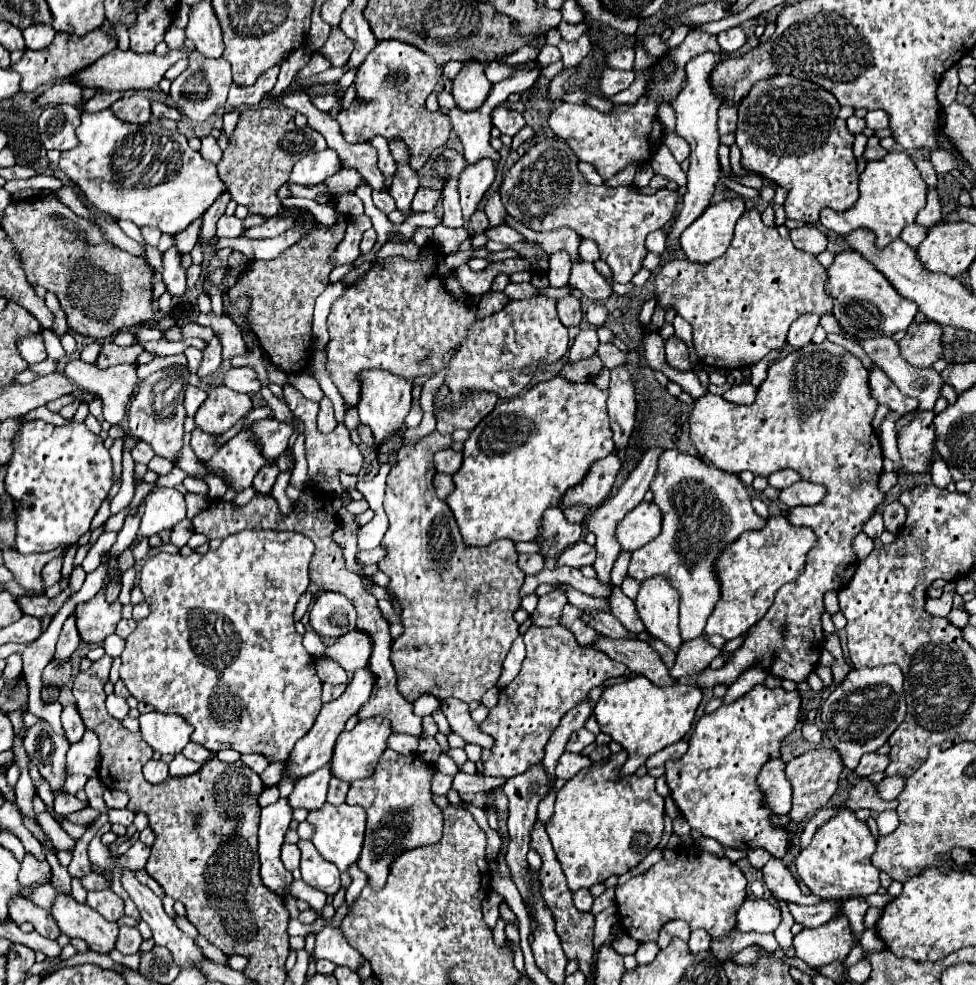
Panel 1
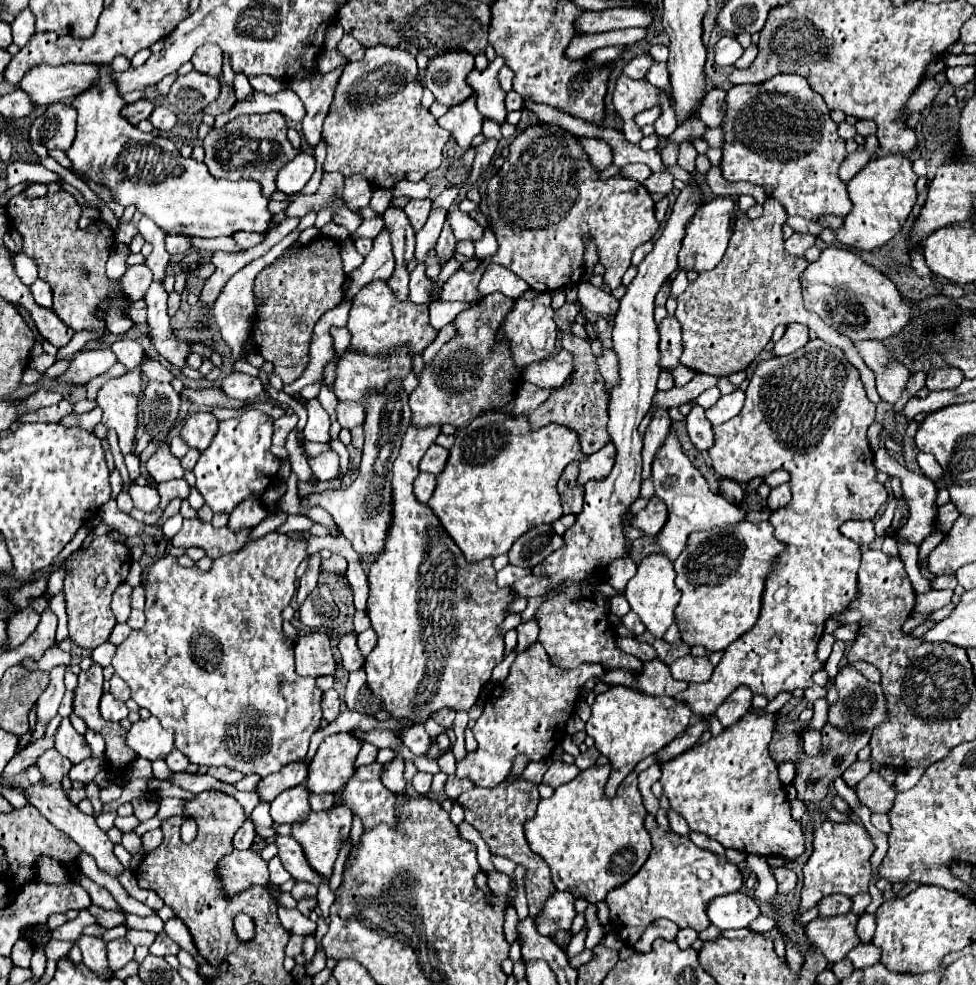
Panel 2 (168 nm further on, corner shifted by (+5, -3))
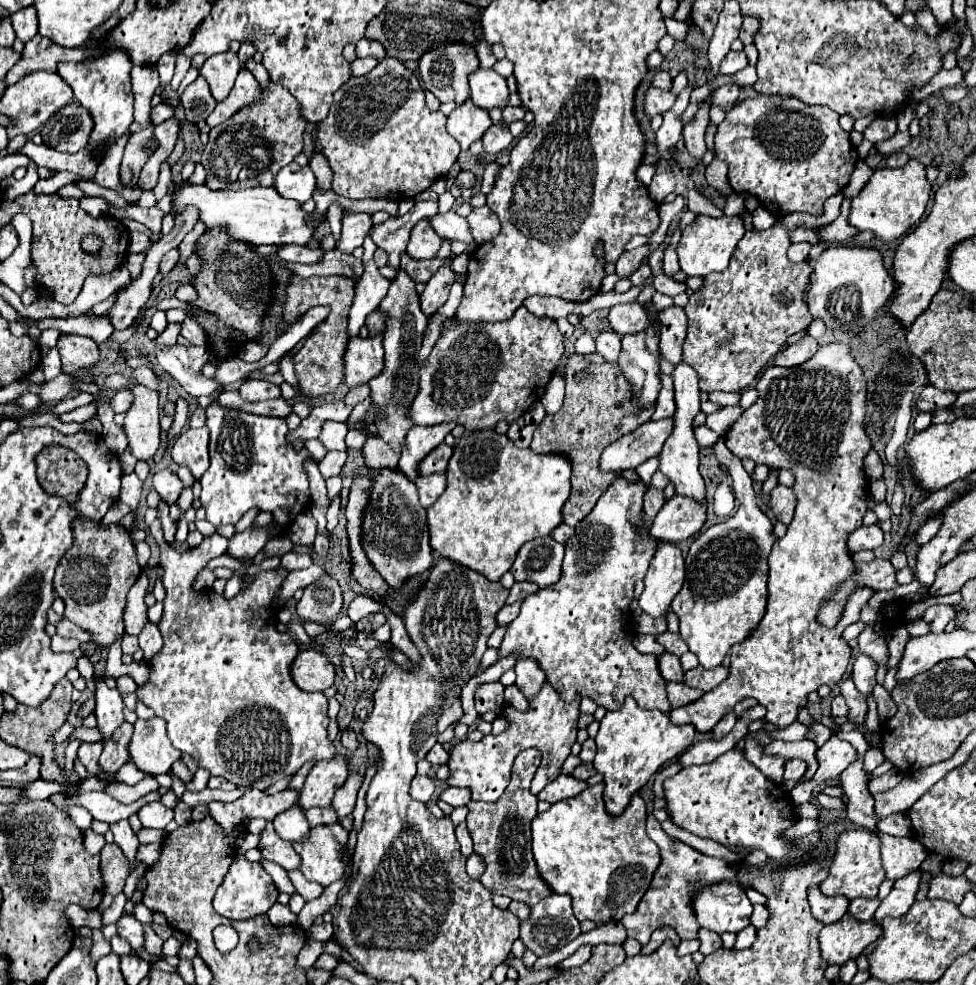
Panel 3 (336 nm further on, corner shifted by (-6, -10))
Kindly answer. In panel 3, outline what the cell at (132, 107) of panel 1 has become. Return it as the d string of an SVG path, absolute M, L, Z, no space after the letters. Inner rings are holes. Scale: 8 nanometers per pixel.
M165 102L157 104L157 106L151 110L151 122L153 122L155 126L161 124L163 120L171 118L171 116L173 116L173 106L171 106L171 104L165 104Z

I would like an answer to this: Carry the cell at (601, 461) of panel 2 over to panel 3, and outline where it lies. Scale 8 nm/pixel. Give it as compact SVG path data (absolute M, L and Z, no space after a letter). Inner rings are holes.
M665 418L665 420L649 420L643 426L639 426L637 430L621 436L617 442L609 444L601 456L601 470L627 470L627 468L637 468L639 464L643 464L645 460L653 458L659 454L659 450L663 450L663 442L665 438L671 434L673 430L673 418Z

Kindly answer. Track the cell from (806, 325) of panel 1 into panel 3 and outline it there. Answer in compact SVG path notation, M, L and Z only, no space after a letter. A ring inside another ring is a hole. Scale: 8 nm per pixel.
M805 336L805 338L799 340L797 344L791 344L791 346L787 346L785 350L781 350L781 352L775 356L773 364L777 364L777 366L785 366L785 368L799 366L799 364L807 362L807 360L817 352L817 348L819 348L819 346L817 346L815 338Z

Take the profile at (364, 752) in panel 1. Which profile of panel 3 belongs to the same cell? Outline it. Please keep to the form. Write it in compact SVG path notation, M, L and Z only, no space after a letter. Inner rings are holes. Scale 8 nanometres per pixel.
M337 756L329 762L317 762L305 780L305 786L299 790L299 808L323 808L329 806L337 788L341 788L349 774L349 760L345 756Z

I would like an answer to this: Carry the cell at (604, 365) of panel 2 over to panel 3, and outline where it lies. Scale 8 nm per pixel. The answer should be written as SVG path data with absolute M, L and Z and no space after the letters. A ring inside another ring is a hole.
M601 332L595 338L595 346L597 346L597 352L605 356L609 362L617 362L621 352L621 336L615 332Z

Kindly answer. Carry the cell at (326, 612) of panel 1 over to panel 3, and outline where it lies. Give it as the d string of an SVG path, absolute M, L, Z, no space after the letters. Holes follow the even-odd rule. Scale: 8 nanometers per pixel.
M321 576L303 590L301 600L297 602L297 616L307 622L325 624L339 614L341 606L343 598L339 584L331 576Z

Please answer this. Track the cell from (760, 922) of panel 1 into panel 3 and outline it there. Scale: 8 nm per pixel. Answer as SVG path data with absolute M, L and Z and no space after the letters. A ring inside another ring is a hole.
M717 882L711 888L705 886L699 894L695 894L695 898L691 898L691 906L695 906L695 918L699 926L717 934L741 932L745 926L749 926L749 916L753 912L753 906L745 896L745 890L737 882Z

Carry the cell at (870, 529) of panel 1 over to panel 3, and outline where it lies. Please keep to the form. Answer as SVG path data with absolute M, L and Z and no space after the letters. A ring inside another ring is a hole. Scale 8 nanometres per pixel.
M873 524L873 526L861 526L857 528L849 540L847 540L847 548L851 552L859 552L859 550L875 550L877 546L883 544L883 530Z

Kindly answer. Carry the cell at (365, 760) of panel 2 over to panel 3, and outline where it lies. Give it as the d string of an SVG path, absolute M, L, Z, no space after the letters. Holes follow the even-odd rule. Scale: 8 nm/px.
M351 774L347 782L335 792L335 798L331 800L331 806L339 816L347 816L355 808L355 798L359 792L359 786L363 782L363 774Z

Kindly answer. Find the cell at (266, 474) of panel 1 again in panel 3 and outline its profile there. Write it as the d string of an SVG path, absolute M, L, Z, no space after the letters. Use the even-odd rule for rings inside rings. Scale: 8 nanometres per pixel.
M247 528L245 532L235 534L229 540L227 556L235 558L235 560L253 558L267 544L267 538L269 538L269 534L265 528Z

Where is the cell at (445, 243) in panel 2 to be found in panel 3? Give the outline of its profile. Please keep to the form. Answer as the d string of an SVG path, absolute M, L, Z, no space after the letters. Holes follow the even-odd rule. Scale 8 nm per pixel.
M447 262L445 266L441 266L441 268L433 274L433 278L427 282L423 294L419 296L421 310L423 310L423 314L427 314L427 316L433 316L433 314L445 304L445 300L447 300L447 296L449 296L449 288L451 288L451 284L455 282L455 274L453 274L453 270L449 268L449 264L451 264L451 262Z

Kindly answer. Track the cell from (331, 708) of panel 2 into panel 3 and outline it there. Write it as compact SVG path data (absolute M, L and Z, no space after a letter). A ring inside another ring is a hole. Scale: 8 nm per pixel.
M343 728L343 732L341 732L341 744L347 750L347 756L351 756L359 748L359 742L357 742L355 732L353 730L347 730L347 728Z

